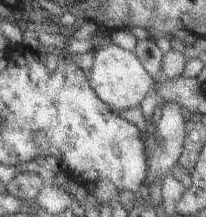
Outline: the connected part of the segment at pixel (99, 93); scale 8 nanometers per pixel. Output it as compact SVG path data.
M101 44L93 52L93 63L87 72L90 88L96 96L113 110L123 110L140 106L153 88L155 79L144 70L133 51L124 50L116 44Z

